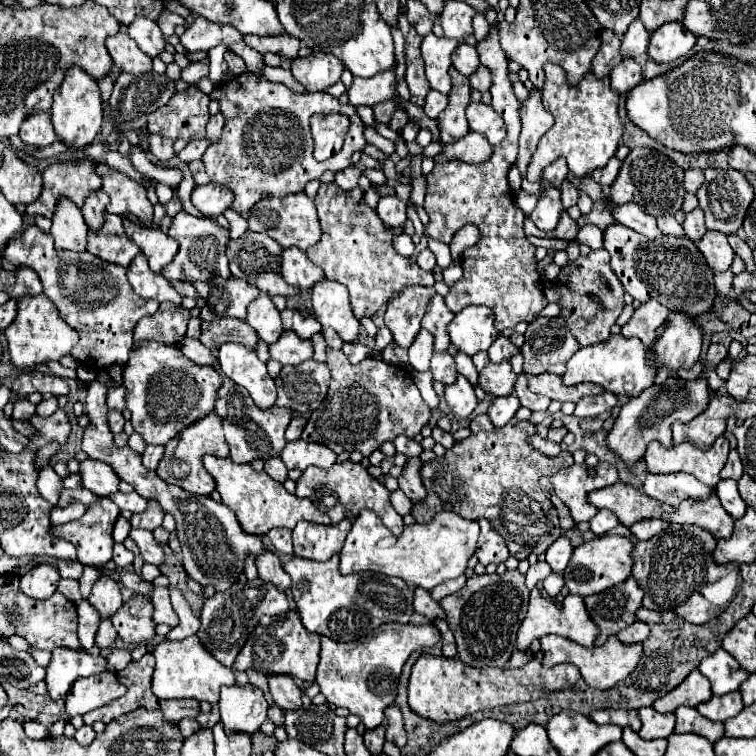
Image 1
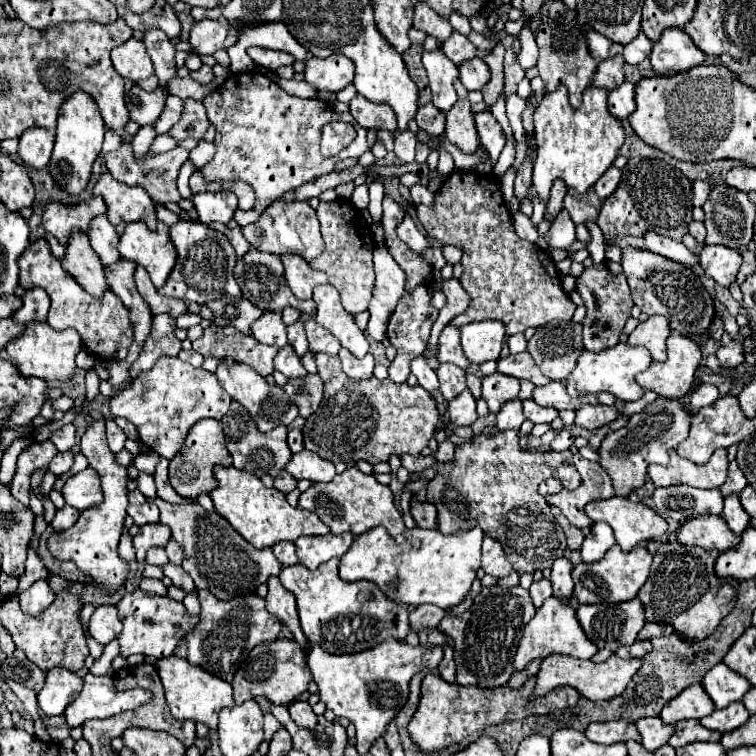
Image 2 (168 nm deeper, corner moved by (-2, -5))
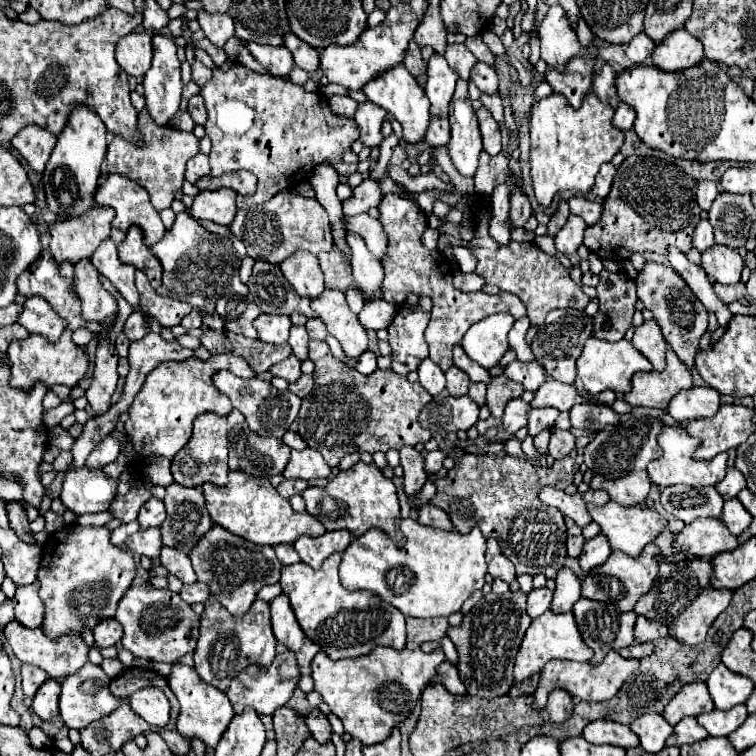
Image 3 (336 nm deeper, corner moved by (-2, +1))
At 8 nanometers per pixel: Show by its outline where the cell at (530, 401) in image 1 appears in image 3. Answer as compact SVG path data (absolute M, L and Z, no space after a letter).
M532 408L528 418L528 434L534 438L542 430L552 430L558 414L560 412L556 408Z

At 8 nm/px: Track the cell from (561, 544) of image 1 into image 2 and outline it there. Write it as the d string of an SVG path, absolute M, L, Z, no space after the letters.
M556 558L554 560L554 564L552 564L552 570L550 570L550 582L552 582L552 586L554 586L554 596L566 596L568 598L568 602L574 606L574 608L578 608L578 602L576 602L576 598L572 596L572 588L574 588L574 584L572 584L572 576L570 576L570 572L572 572L572 562L568 560L568 558Z

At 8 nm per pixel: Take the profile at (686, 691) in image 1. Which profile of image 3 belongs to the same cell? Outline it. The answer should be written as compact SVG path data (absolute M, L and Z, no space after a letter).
M694 682L686 684L686 688L682 688L682 692L674 696L674 700L670 700L670 704L664 708L664 718L670 726L676 726L686 716L698 716L710 710L714 710L714 704L706 684Z

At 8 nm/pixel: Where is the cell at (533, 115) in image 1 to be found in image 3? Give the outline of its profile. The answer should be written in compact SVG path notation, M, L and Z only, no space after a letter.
M518 188L514 192L514 196L510 198L510 222L514 228L524 228L524 224L528 222L528 218L532 216L532 208L530 202L526 198L526 194L522 194Z

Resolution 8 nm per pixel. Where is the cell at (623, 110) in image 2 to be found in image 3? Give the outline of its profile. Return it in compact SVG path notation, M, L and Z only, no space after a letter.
M624 102L618 104L612 124L614 124L618 130L626 132L626 130L630 130L630 128L634 126L634 120L636 120L636 112L634 112L634 108L630 108L630 106L624 104Z

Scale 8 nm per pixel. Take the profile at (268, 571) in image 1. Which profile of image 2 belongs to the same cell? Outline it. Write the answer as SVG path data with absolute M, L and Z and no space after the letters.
M272 576L272 578L268 580L266 610L270 610L272 614L276 614L276 618L278 618L282 624L288 624L288 628L292 630L294 640L296 640L300 646L304 646L304 650L308 650L306 636L302 634L302 628L300 628L300 622L298 622L298 612L296 612L294 594L292 594L290 590L286 590L276 576Z

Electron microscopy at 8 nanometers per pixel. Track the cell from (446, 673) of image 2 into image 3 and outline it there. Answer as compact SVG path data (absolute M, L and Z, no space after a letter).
M442 662L438 668L438 682L454 696L464 696L466 694L466 686L462 684L456 666L452 666L450 662Z

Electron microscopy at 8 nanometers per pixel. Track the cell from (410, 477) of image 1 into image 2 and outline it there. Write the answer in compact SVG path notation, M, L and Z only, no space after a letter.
M414 496L410 500L412 518L420 528L436 528L436 508L428 502L418 502Z

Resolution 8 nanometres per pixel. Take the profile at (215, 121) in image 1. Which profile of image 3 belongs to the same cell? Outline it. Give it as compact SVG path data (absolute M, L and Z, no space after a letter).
M198 154L190 160L190 164L186 166L186 180L196 184L200 178L210 176L210 166L208 166L208 156L206 154Z

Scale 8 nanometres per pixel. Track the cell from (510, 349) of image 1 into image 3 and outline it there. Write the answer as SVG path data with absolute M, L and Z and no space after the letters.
M514 360L510 366L506 366L504 374L510 380L520 382L524 390L530 390L530 392L536 392L540 384L545 381L544 368L538 361L518 362Z

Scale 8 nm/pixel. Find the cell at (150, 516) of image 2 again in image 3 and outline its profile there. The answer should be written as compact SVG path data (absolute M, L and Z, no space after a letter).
M150 498L142 508L140 508L140 514L138 514L138 522L140 522L140 530L146 530L146 528L158 528L162 526L162 522L166 520L166 510L164 510L164 502L158 500L158 498Z

